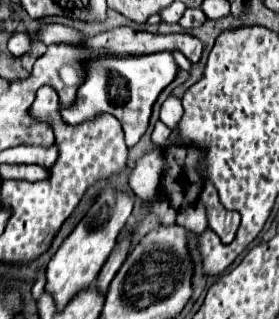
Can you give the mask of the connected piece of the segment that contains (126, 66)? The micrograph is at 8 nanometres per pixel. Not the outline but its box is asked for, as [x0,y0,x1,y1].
[62,52,178,148]

